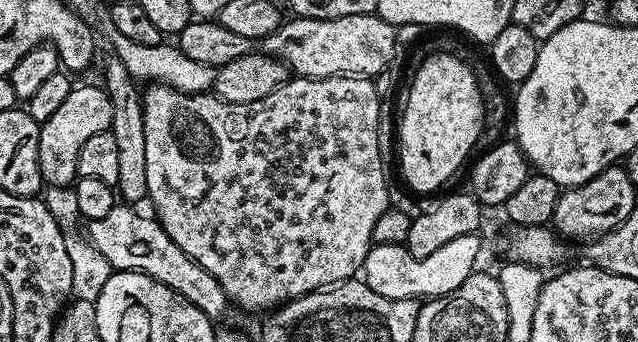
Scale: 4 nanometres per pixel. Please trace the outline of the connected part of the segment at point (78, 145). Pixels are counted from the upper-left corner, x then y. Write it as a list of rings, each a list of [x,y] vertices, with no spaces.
[[[87,83],[84,87],[72,86],[69,97],[60,108],[39,128],[39,168],[43,174],[44,184],[53,187],[70,187],[76,182],[79,170],[77,157],[85,141],[96,133],[111,130],[113,105],[102,86]]]

